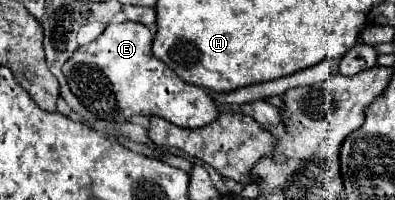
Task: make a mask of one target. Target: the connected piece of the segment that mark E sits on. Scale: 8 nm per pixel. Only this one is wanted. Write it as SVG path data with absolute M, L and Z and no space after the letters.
M137 22L109 24L97 40L93 40L87 46L79 46L75 50L75 54L63 64L63 74L67 78L71 92L79 98L81 104L85 104L85 108L89 112L93 112L97 118L109 120L109 122L123 124L123 122L129 122L131 116L135 116L135 114L159 116L181 128L203 128L203 126L209 126L211 122L215 122L219 118L219 110L217 110L213 98L209 96L209 92L183 82L165 62L161 62L159 58L153 56L151 44L153 44L153 34L147 26L141 26Z

